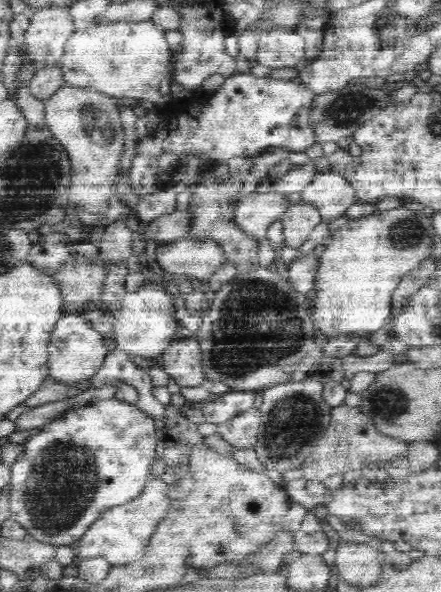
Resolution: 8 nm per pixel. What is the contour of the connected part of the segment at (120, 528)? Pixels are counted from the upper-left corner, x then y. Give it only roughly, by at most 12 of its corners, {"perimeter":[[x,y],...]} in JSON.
{"perimeter":[[149,475],[73,543],[112,566],[143,557],[169,513],[170,485]]}

